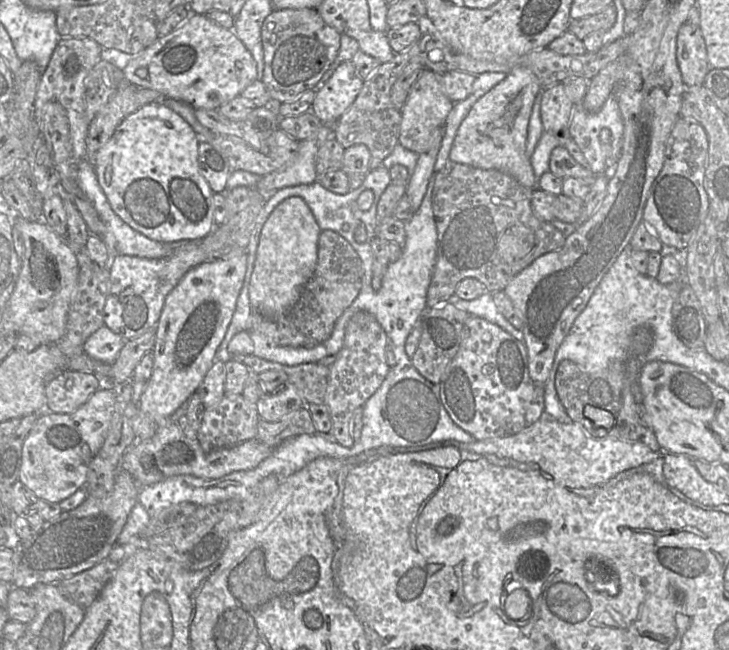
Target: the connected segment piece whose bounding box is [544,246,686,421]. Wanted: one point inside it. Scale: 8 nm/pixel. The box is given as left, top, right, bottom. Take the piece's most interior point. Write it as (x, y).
(625, 300)

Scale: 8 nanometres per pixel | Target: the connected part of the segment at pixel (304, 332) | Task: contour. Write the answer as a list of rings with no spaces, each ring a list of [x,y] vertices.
[[[323,230],[318,241],[318,261],[316,269],[305,284],[299,301],[290,312],[279,321],[269,320],[253,311],[252,328],[249,331],[261,334],[270,344],[282,347],[312,348],[327,340],[335,326],[337,319],[353,303],[362,288],[363,266],[361,258],[353,246],[338,233]]]

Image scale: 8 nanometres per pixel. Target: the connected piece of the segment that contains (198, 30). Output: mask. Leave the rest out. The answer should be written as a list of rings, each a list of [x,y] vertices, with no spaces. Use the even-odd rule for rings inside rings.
[[[191,13],[181,26],[159,37],[142,52],[132,55],[123,69],[123,74],[132,84],[153,89],[195,109],[218,110],[257,80],[257,65],[250,51],[231,29],[219,25],[205,14]]]

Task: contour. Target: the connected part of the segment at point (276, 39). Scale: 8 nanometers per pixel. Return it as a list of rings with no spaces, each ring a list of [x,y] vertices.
[[[302,8],[274,10],[263,22],[261,38],[264,52],[262,81],[271,103],[282,104],[309,90],[316,90],[318,82],[337,57],[341,34],[325,23],[318,9]]]

